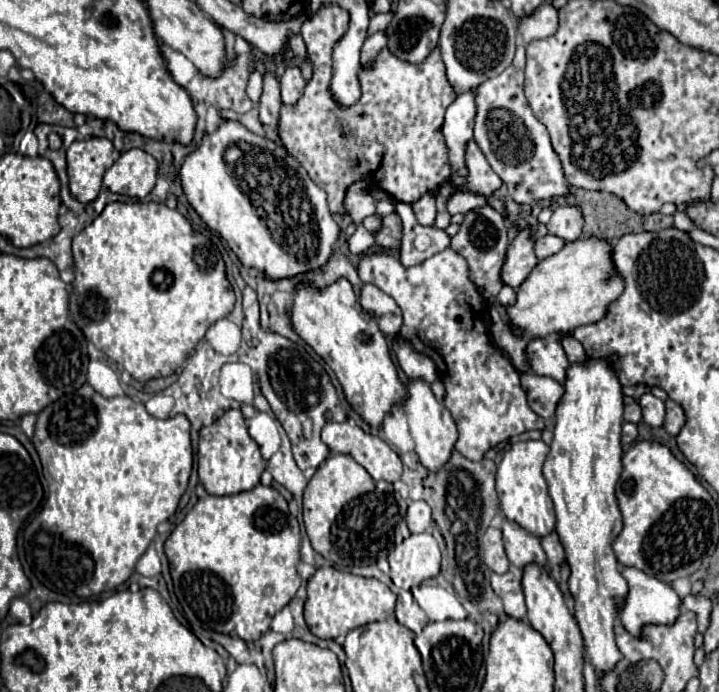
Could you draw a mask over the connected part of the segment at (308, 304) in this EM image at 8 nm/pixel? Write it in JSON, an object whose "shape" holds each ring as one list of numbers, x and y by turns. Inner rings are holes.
{"shape":[[342,278,326,290,312,290,308,284,302,284,294,296,292,326,336,372,348,404,368,426,380,428,384,418,408,398,378,322,362,310,348,280]]}

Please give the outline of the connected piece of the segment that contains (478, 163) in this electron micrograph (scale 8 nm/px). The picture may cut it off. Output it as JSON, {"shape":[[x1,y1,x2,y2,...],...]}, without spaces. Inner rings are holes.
{"shape":[[474,140,466,142,466,170,468,170,466,184,464,188,460,188,460,192,468,194,480,192,484,196,490,196,502,186,500,176,490,168,486,156,482,154,482,150]]}

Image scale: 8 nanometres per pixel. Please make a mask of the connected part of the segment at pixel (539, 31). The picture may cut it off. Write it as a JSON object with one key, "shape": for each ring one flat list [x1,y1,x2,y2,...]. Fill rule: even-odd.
{"shape":[[542,4,530,16,518,18,518,32,526,42,536,38,546,38,558,30,556,20,558,20,556,8,550,4]]}

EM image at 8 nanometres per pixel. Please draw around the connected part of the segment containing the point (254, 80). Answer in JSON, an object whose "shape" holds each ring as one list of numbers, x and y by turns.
{"shape":[[254,68,252,70,252,74,250,74,250,80,248,80,248,96,250,96,250,100,256,104,258,102,258,98,260,98,260,94,262,94,262,74]]}

